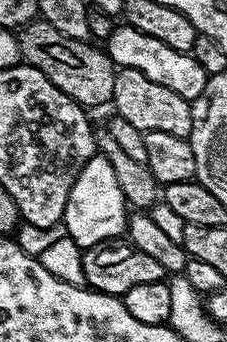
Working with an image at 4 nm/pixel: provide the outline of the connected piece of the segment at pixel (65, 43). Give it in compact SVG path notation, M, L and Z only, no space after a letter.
M41 17L32 20L17 32L20 53L25 66L40 69L56 89L60 89L68 97L87 109L102 107L114 98L116 85L116 68L110 56L101 46L90 41L76 41L72 37L64 37L48 21Z

